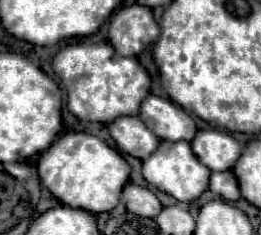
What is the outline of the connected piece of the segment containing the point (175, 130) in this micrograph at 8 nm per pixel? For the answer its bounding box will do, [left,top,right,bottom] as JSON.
[140,95,196,141]

